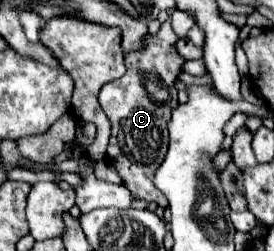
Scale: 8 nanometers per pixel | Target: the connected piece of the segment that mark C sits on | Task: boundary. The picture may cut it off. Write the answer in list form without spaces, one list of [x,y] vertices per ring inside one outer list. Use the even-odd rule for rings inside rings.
[[[164,22],[156,36],[146,38],[146,46],[138,52],[128,52],[126,74],[120,80],[108,82],[100,90],[100,106],[106,112],[112,124],[112,136],[108,144],[108,160],[118,170],[122,184],[136,196],[146,202],[158,202],[158,206],[168,208],[168,200],[156,186],[154,174],[164,162],[168,150],[168,120],[170,112],[176,106],[176,78],[182,72],[184,58],[176,50],[178,36],[174,34],[170,22]],[[150,92],[168,92],[172,94],[166,102],[156,102]]]

